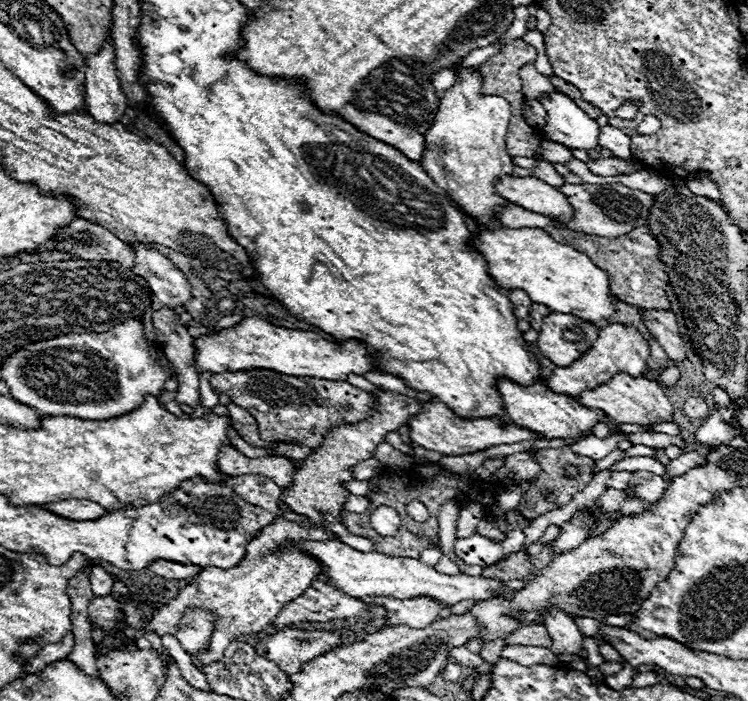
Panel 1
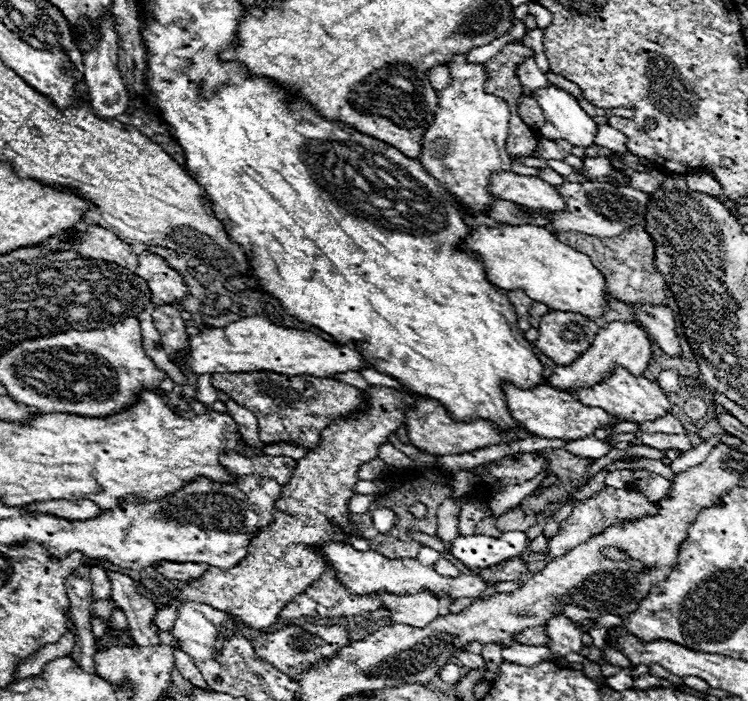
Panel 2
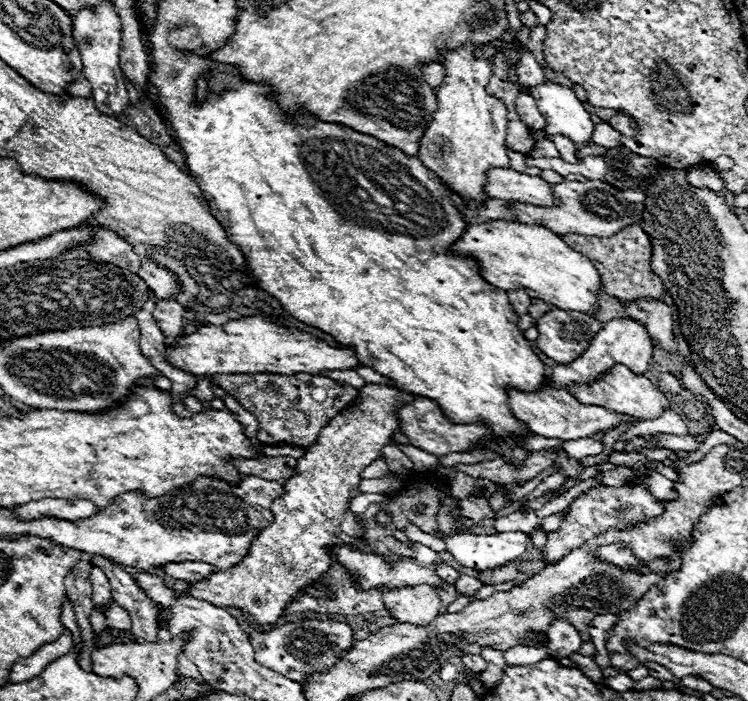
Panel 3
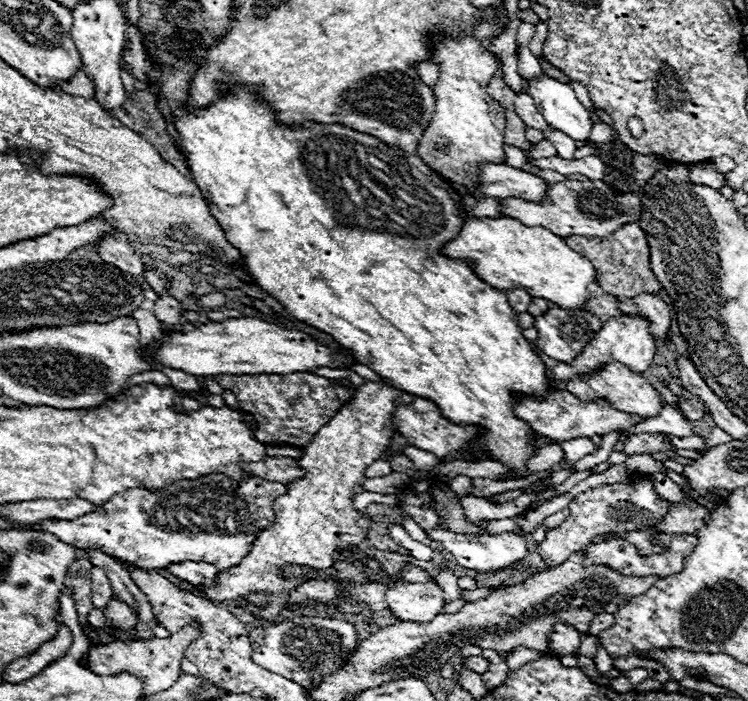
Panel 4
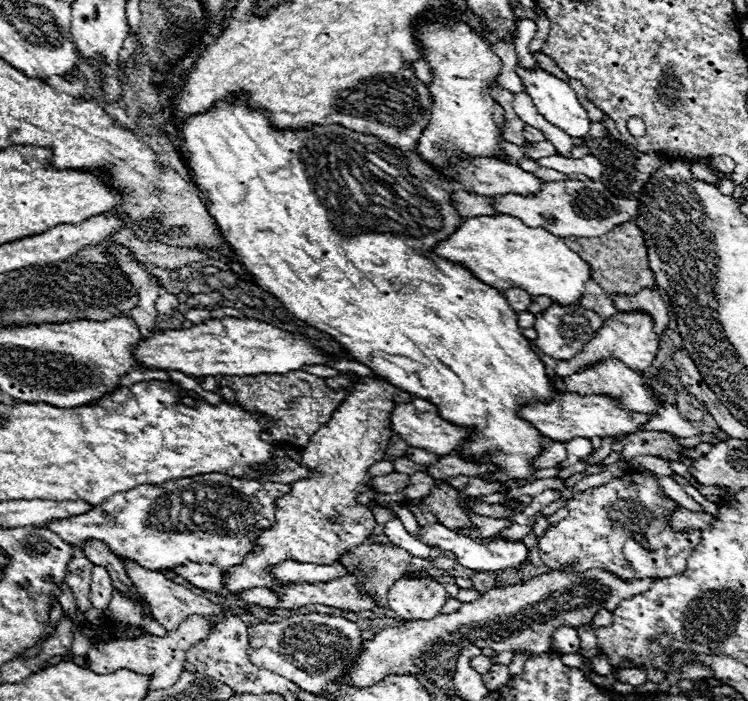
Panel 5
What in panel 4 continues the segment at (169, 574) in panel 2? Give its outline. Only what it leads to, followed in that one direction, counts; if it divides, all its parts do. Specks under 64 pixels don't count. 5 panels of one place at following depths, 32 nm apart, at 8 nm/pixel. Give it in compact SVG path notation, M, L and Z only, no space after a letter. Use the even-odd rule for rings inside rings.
M184 562L184 564L174 564L166 568L170 574L174 574L176 578L182 578L190 584L206 584L210 586L214 582L214 576L218 574L216 566L210 564L196 564L196 562Z

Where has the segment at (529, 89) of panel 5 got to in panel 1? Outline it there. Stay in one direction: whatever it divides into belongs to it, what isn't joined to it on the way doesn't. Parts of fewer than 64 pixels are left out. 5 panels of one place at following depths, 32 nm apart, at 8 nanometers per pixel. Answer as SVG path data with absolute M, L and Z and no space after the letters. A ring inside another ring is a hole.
M556 92L550 100L542 100L548 110L548 124L542 128L546 140L562 144L570 150L596 150L600 126L588 118L570 98Z

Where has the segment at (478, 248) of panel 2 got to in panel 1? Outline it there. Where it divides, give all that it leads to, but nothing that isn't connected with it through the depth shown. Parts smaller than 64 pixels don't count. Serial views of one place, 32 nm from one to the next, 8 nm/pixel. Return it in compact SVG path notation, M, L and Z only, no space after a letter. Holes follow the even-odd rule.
M496 228L478 230L472 246L484 254L490 278L508 290L526 290L532 302L548 306L552 312L572 314L590 324L608 320L614 310L608 274L598 268L586 254L556 242L540 228Z

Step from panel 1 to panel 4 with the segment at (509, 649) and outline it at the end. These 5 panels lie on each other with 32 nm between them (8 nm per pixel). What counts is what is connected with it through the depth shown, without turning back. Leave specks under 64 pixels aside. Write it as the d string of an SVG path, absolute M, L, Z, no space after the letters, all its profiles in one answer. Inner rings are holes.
M518 648L518 650L510 650L510 652L508 652L506 662L508 662L508 668L510 668L510 670L518 670L518 668L522 668L524 664L542 658L544 654L548 654L548 652L536 652L536 650L524 650L524 648Z

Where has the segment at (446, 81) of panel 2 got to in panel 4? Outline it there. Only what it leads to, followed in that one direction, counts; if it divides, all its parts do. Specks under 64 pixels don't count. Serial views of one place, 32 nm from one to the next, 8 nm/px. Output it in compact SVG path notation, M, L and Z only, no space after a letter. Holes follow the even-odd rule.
M420 62L418 64L418 74L428 86L434 86L438 82L438 78L440 78L440 68L436 64L432 64L432 62Z

